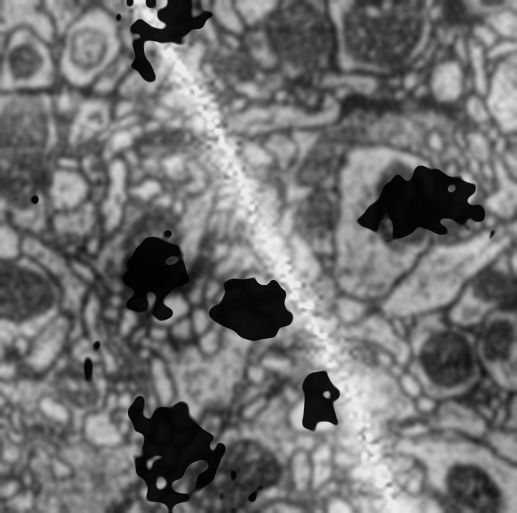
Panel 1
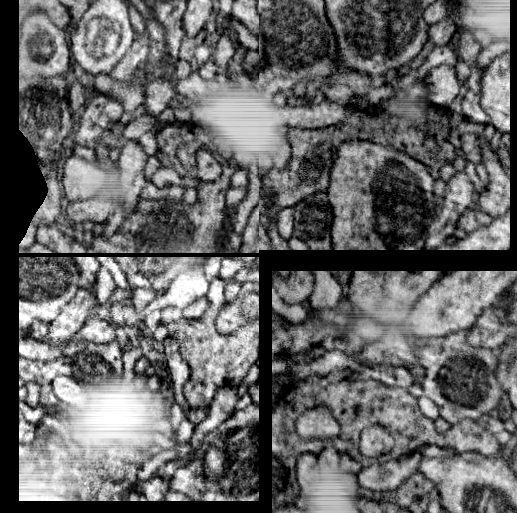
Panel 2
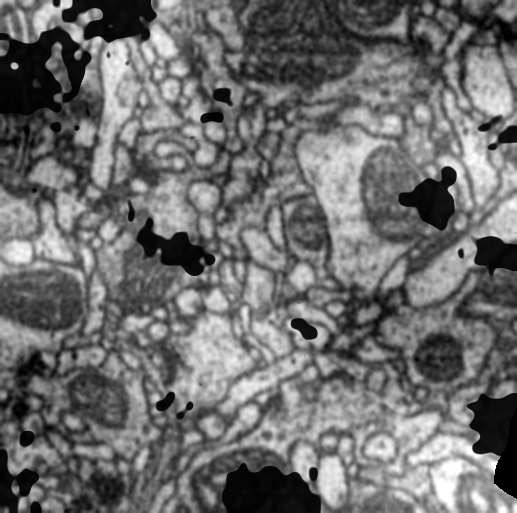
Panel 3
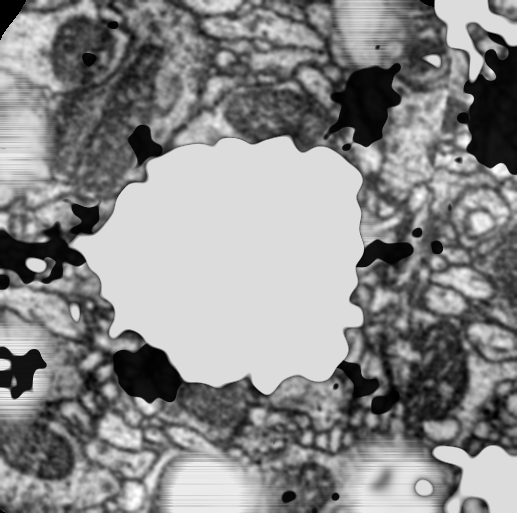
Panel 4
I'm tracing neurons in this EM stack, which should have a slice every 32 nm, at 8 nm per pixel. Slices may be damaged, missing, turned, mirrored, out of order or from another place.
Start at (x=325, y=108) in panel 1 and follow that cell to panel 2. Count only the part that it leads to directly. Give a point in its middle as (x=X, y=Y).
(x=326, y=115)

